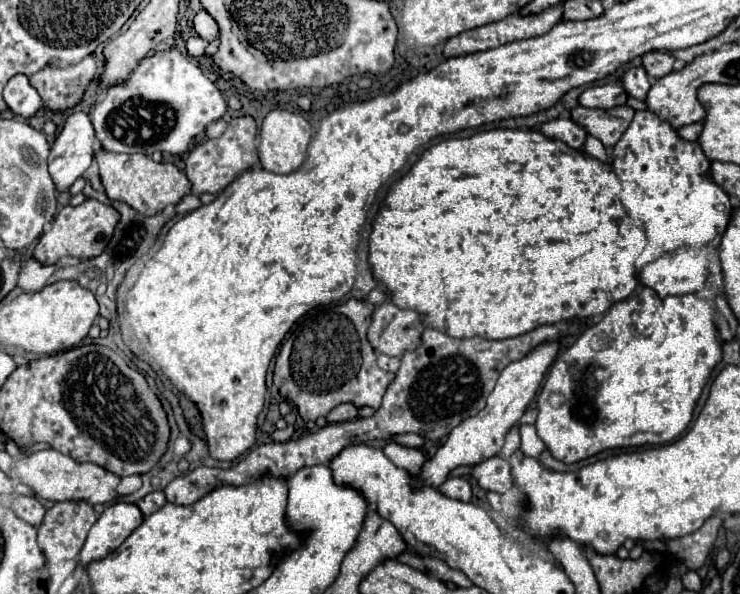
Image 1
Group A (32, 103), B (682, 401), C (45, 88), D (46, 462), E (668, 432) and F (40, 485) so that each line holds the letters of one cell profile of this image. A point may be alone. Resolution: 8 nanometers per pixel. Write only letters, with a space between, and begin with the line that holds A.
A
B E
C
D F

